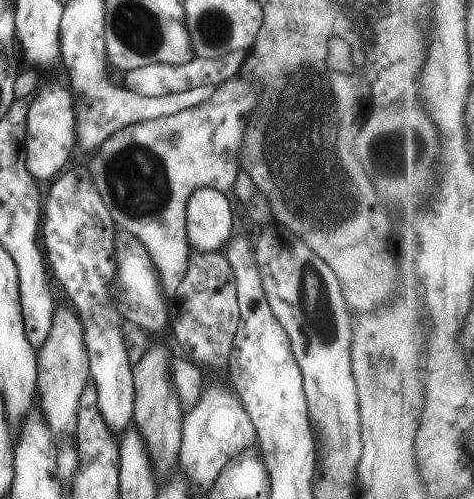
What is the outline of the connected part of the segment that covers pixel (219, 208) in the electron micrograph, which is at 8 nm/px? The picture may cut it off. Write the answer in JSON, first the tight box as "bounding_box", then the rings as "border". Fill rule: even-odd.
{"bounding_box":[185,187,232,252],"border":[[[213,187],[196,188],[185,204],[186,238],[190,251],[219,252],[230,239],[232,220],[228,207],[229,194],[220,193]]]}

